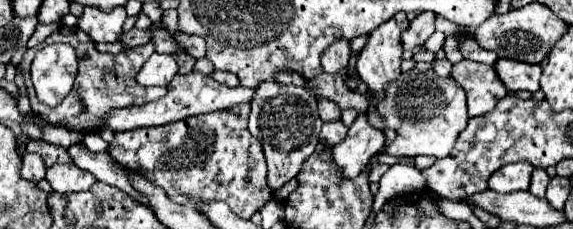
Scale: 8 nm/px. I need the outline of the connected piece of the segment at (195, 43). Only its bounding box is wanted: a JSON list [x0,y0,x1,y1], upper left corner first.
[171,31,205,59]

